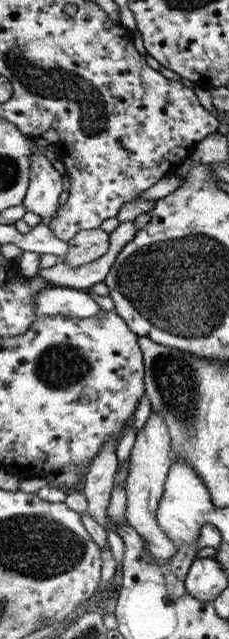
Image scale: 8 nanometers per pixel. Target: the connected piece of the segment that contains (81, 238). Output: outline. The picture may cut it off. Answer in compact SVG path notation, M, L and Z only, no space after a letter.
M96 228L91 230L80 230L68 241L65 256L59 261L69 267L79 267L99 259L107 252L109 245L109 234Z

